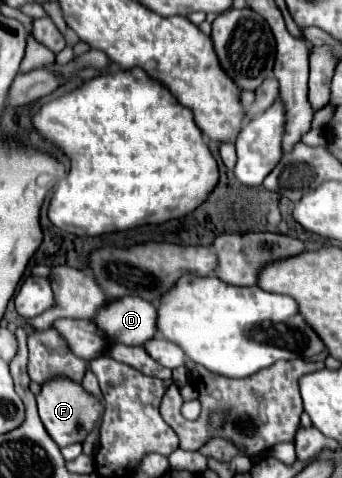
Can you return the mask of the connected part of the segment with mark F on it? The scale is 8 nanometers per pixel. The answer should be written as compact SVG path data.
M54 378L46 382L42 386L42 392L36 396L36 402L38 402L40 420L46 432L60 448L74 444L74 442L84 442L84 438L92 432L92 428L104 414L104 406L92 394L88 394L82 388L82 384L76 384L68 378Z

